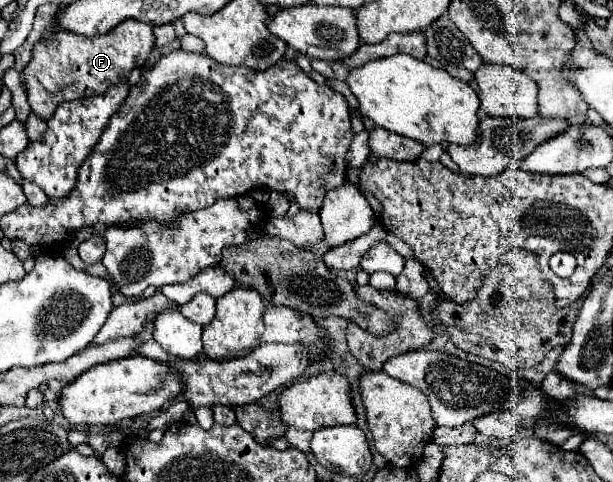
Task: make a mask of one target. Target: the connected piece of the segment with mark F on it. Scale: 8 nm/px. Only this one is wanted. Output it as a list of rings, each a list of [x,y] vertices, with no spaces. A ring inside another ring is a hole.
[[[124,21],[122,25],[114,27],[106,35],[96,37],[82,37],[68,31],[52,31],[48,39],[40,41],[34,47],[32,61],[24,69],[26,73],[26,87],[28,87],[28,101],[32,111],[40,119],[50,119],[54,115],[58,103],[74,101],[90,95],[106,93],[108,87],[114,87],[130,75],[132,69],[142,67],[154,49],[154,33],[148,23],[142,21]],[[48,41],[56,41],[48,45]]]

